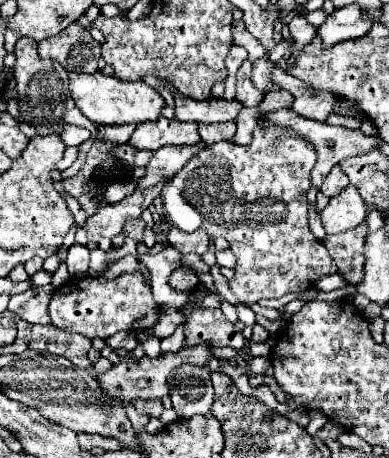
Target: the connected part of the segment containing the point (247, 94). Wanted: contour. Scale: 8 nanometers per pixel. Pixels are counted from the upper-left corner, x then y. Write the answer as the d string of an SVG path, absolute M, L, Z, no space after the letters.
M244 61L240 71L238 71L238 77L236 77L238 81L236 81L236 97L234 97L244 107L256 107L264 99L264 93L260 93L254 87L250 73L252 73L252 61Z

